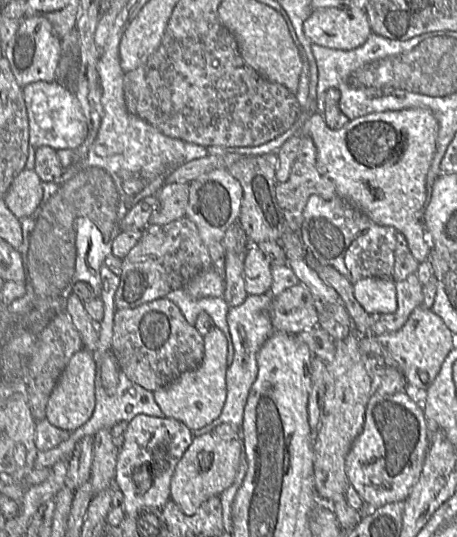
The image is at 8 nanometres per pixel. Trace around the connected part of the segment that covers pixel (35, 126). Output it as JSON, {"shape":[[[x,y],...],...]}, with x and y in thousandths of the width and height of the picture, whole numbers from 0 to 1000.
{"shape":[[[81,151],[48,164],[61,227],[63,264],[77,279],[107,272],[120,279],[171,277],[193,250],[193,229],[158,166],[127,151]]]}

